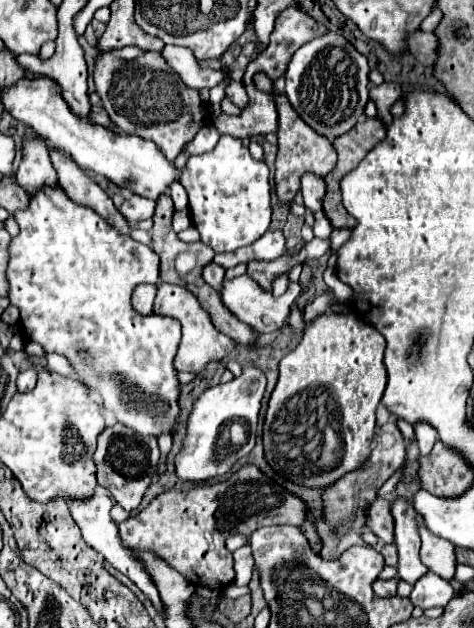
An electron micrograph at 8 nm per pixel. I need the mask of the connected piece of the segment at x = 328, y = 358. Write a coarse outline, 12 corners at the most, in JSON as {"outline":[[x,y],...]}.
{"outline":[[325,312],[279,364],[265,458],[327,486],[371,454],[385,338]]}

